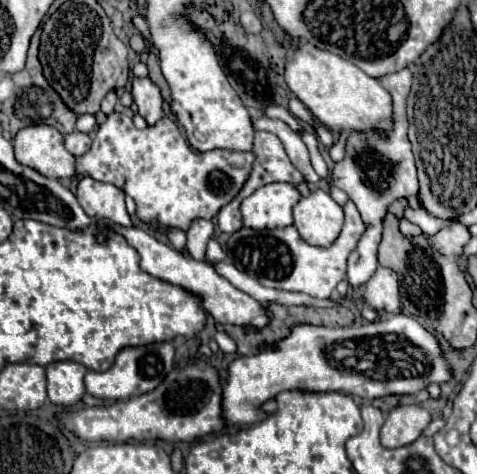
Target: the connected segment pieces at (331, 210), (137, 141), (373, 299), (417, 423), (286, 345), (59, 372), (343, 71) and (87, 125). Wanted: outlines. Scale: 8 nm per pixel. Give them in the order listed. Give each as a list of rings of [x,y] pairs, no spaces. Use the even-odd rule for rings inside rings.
[[[323,189],[303,197],[293,207],[295,229],[309,245],[331,247],[343,227],[343,209]]]
[[[111,113],[99,127],[91,149],[77,159],[75,175],[91,175],[97,181],[119,187],[133,197],[137,217],[165,235],[167,229],[187,231],[195,219],[211,221],[239,193],[243,181],[251,175],[253,163],[255,155],[251,151],[193,151],[177,123],[167,115],[147,129],[137,129],[131,117]]]
[[[379,265],[367,283],[365,301],[377,311],[397,311],[401,307],[397,273],[393,269]]]
[[[397,405],[389,411],[381,427],[381,445],[389,449],[409,445],[421,435],[429,421],[431,415],[421,405]]]
[[[403,313],[389,315],[377,323],[351,325],[351,327],[321,327],[321,325],[303,325],[297,323],[291,327],[291,333],[259,349],[259,353],[249,357],[239,357],[229,363],[227,379],[223,383],[223,419],[229,425],[253,425],[265,419],[265,413],[259,409],[263,401],[275,397],[287,389],[307,389],[307,391],[339,391],[345,395],[355,395],[365,401],[385,397],[385,395],[403,395],[417,393],[427,387],[427,383],[445,383],[451,379],[447,363],[441,359],[441,349],[433,333],[425,331],[413,317]]]
[[[55,361],[47,369],[47,397],[55,405],[73,407],[81,403],[85,395],[87,367],[75,361]]]
[[[305,43],[285,59],[287,87],[305,103],[319,123],[339,133],[341,129],[359,131],[379,127],[391,131],[391,95],[375,77],[367,77],[351,61]]]
[[[83,113],[83,115],[79,115],[75,129],[77,129],[77,131],[83,131],[83,133],[91,133],[91,131],[93,131],[93,127],[95,127],[95,123],[97,123],[95,115]]]

